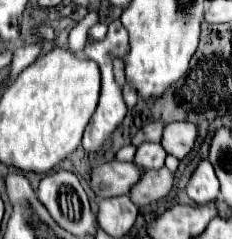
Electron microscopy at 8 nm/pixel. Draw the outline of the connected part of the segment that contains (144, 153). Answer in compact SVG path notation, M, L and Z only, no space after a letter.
M143 143L137 149L135 163L141 165L143 169L159 169L165 165L167 151L159 143Z

